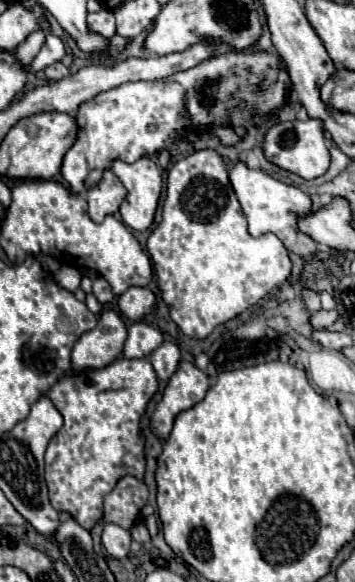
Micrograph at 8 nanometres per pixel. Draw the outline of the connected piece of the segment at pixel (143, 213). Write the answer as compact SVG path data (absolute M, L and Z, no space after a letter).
M141 157L133 163L113 159L111 171L127 189L127 197L121 203L123 223L135 231L147 231L153 223L163 185L157 165L149 157Z

